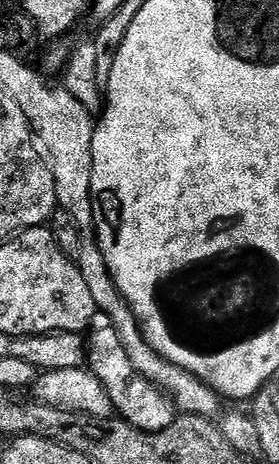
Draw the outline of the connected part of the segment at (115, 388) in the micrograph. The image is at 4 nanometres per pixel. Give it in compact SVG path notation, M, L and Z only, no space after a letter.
M99 312L92 318L92 325L86 334L86 366L102 384L102 388L106 388L113 411L134 428L142 432L162 432L162 428L170 428L178 416L172 399L153 382L147 382L130 364L126 348L122 348L122 340L118 340L118 332L110 316Z

